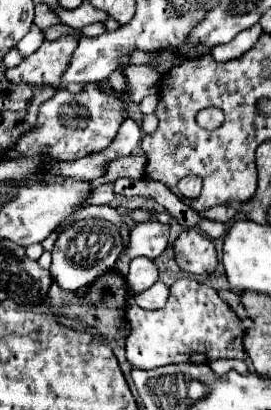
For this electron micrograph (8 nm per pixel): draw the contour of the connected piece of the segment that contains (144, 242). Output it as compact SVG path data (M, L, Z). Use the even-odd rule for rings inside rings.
M155 221L137 223L131 229L131 233L129 233L129 249L117 261L115 271L125 277L127 275L127 269L129 269L129 263L135 257L155 259L155 257L159 257L165 251L167 243L169 243L169 225L155 223Z

